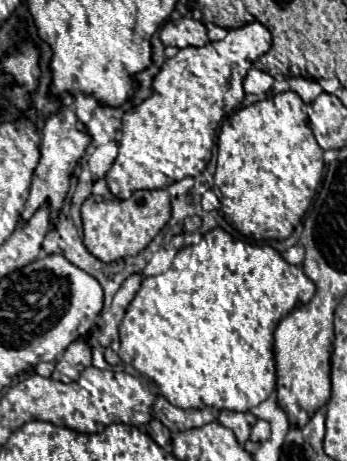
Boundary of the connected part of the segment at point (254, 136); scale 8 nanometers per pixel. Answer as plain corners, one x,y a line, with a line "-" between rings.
282,92
270,100
234,110
220,128
214,192
218,194
224,216
246,238
286,240
311,206
314,192
322,178
322,170
322,148
316,144
316,138
308,126
306,104
296,92

